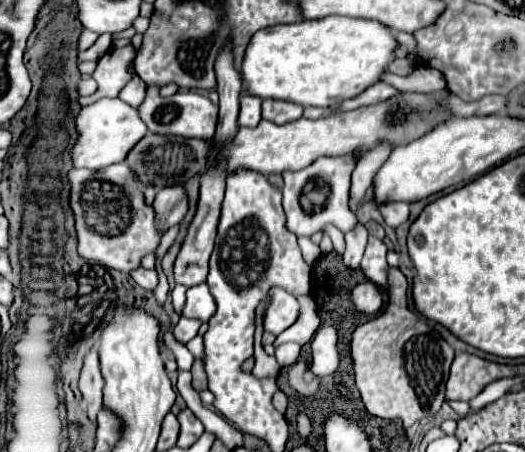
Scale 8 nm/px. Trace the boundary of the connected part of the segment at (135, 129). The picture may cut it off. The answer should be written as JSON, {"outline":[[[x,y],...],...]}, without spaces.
{"outline":[[[101,98],[89,106],[83,106],[73,122],[79,134],[75,146],[71,148],[71,160],[75,168],[99,170],[115,162],[123,162],[127,152],[135,146],[135,140],[147,134],[147,126],[139,118],[139,112],[121,98]]]}

